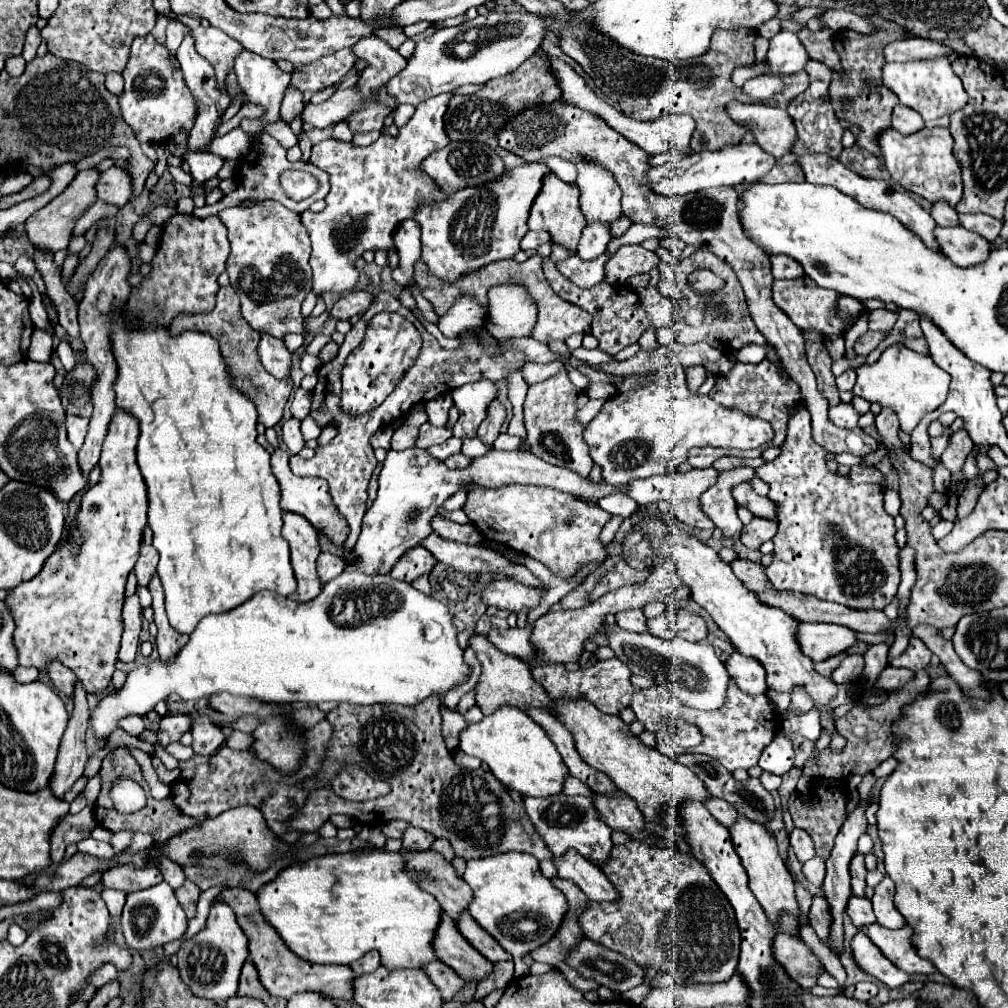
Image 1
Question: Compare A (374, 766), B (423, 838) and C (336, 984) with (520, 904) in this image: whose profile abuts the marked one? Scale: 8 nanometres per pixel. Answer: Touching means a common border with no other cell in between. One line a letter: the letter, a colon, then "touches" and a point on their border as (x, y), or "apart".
A: touches (504, 853)
B: apart
C: apart

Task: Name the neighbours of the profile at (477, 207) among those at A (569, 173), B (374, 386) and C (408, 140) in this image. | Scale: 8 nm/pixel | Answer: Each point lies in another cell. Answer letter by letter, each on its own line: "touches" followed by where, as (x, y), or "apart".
A: touches (547, 165)
B: apart
C: touches (425, 197)

